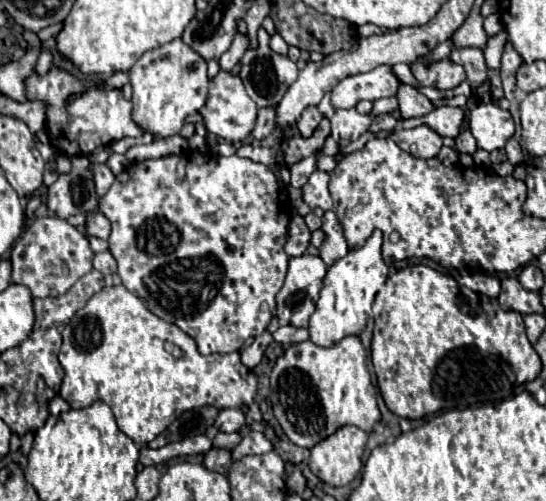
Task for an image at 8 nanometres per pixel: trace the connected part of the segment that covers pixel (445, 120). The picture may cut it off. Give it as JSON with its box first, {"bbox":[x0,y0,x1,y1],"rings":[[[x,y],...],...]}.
{"bbox":[403,105,463,137],"rings":[[[443,105],[439,109],[433,109],[431,113],[427,113],[425,117],[419,119],[409,119],[403,125],[415,127],[415,125],[429,125],[431,129],[435,129],[441,137],[457,137],[459,135],[459,127],[463,123],[463,109],[461,107],[451,107],[451,105]]]}

